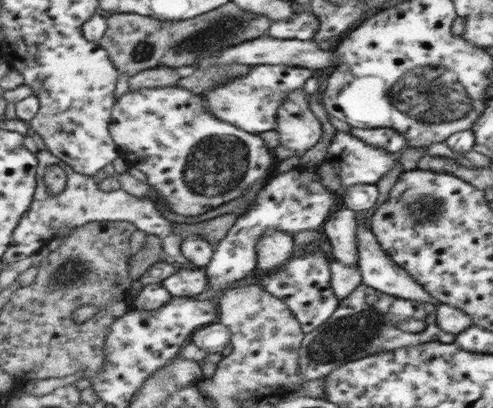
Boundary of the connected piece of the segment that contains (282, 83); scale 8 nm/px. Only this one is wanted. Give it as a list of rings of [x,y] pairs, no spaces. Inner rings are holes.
[[[252,65],[246,76],[220,84],[212,90],[205,91],[203,96],[215,118],[232,123],[250,134],[260,134],[268,130],[276,130],[278,113],[280,108],[286,107],[285,99],[288,97],[288,92],[302,89],[304,82],[310,76],[314,76],[314,71],[300,66]]]

